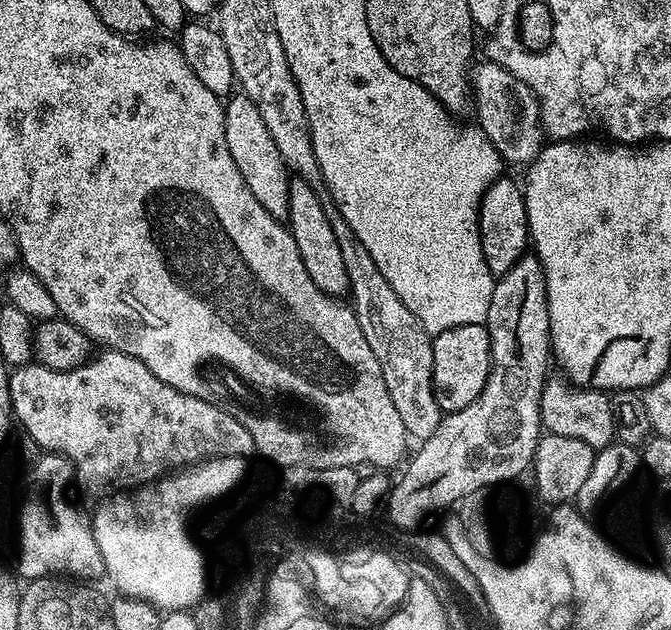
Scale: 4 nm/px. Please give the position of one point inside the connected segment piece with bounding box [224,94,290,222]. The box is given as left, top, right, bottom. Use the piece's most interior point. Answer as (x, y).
(253, 150)

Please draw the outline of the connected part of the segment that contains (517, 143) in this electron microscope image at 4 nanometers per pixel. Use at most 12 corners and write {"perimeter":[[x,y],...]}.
{"perimeter":[[484,58],[470,68],[475,123],[501,161],[542,147],[540,101]]}

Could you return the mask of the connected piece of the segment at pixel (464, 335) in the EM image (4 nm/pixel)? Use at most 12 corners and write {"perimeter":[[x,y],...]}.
{"perimeter":[[484,324],[432,336],[433,394],[466,410],[492,368]]}

